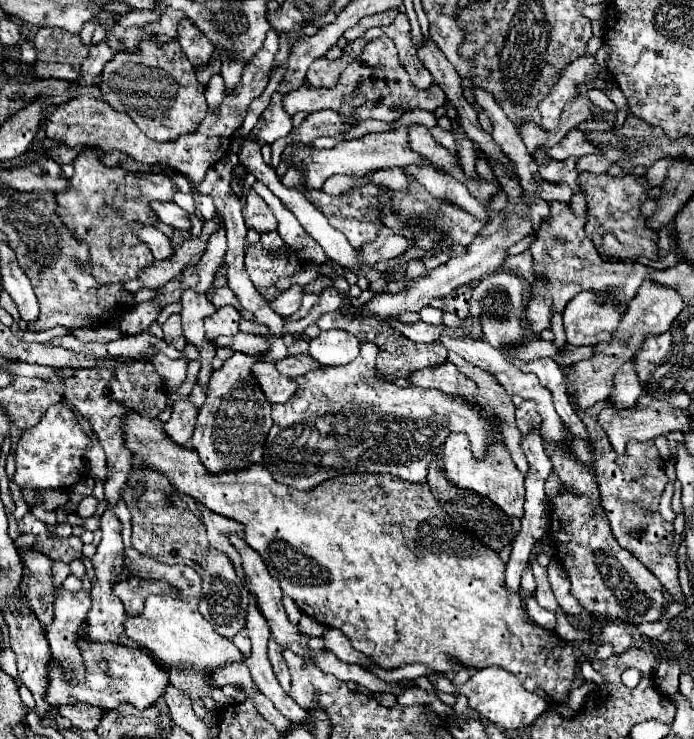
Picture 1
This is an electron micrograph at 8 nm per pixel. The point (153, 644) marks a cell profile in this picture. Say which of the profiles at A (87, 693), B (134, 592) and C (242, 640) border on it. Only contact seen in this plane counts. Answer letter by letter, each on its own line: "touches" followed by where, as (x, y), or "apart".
A: touches (158, 662)
B: touches (157, 594)
C: touches (237, 649)

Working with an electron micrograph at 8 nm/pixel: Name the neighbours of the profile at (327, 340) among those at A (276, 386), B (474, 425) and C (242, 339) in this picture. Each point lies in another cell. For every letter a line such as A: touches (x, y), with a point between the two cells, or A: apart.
A: apart
B: touches (345, 363)
C: apart

